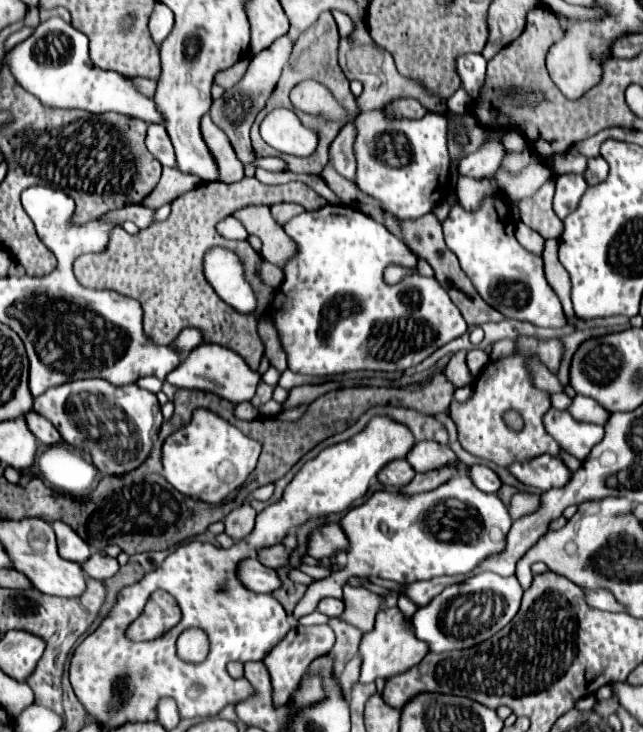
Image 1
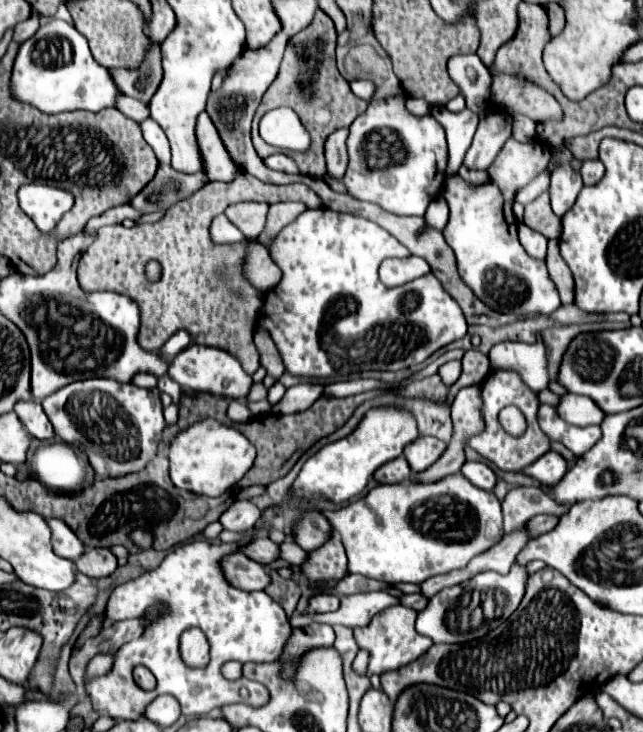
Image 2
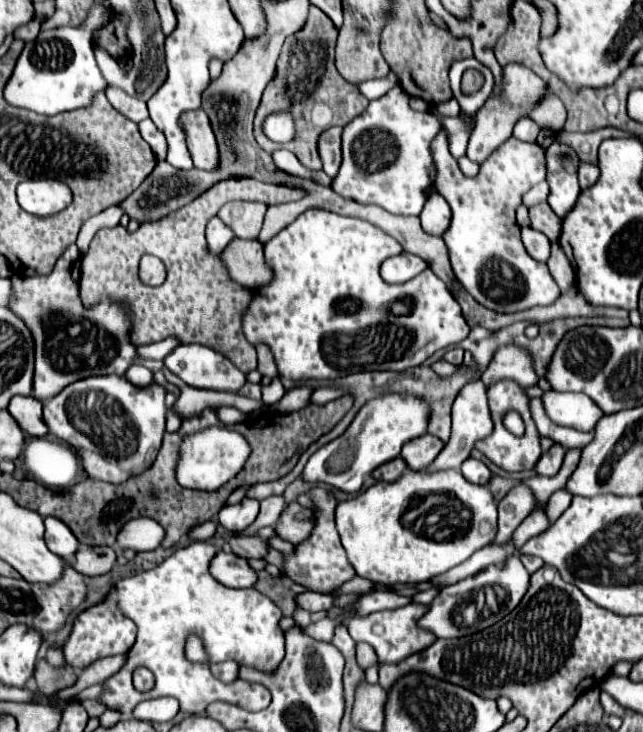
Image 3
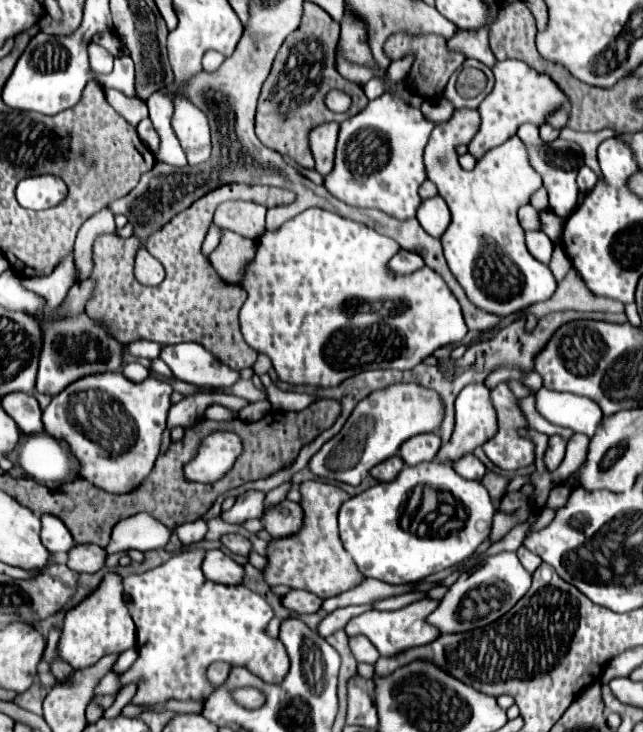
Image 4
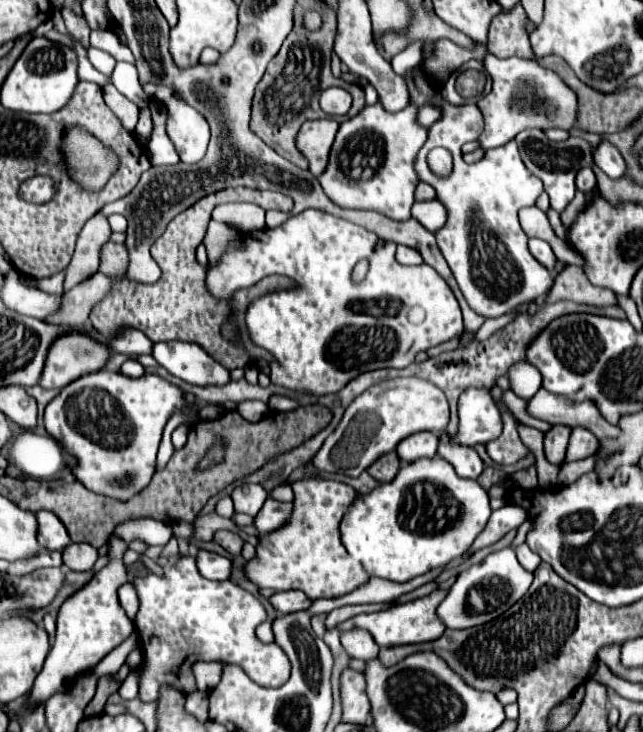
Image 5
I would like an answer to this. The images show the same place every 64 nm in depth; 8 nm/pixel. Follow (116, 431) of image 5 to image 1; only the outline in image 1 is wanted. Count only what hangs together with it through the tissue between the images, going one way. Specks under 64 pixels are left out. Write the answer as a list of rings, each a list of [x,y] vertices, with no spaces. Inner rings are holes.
[[[74,380],[46,390],[34,400],[34,410],[46,416],[62,440],[86,450],[102,474],[124,474],[136,470],[154,446],[154,438],[164,422],[156,394],[136,384],[112,386],[106,380]]]

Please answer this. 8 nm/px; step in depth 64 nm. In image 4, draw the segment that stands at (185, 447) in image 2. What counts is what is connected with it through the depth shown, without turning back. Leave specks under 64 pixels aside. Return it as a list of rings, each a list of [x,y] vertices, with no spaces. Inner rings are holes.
[[[214,432],[202,440],[198,454],[184,466],[184,474],[192,482],[216,482],[232,468],[240,452],[242,444],[234,432]]]

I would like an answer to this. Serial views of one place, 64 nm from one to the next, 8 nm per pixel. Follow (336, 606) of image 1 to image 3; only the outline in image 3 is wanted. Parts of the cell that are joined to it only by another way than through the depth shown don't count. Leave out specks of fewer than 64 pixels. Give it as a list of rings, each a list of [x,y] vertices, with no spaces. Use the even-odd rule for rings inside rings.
[[[300,592],[296,594],[296,606],[304,608],[308,612],[318,612],[318,610],[330,610],[332,608],[332,596],[318,594],[318,592]]]

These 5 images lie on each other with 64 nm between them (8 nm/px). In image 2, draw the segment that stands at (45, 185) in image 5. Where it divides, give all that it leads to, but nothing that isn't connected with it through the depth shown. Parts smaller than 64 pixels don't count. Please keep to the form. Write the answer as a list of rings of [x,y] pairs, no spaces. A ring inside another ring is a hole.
[[[32,182],[20,186],[18,202],[42,232],[50,232],[62,214],[70,210],[70,192]]]

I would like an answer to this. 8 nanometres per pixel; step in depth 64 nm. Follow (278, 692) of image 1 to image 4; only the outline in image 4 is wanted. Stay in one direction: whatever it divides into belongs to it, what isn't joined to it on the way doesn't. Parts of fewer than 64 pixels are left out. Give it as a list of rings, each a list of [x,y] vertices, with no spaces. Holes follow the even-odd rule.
[[[348,606],[348,608],[338,608],[338,610],[330,612],[330,614],[320,622],[318,634],[326,638],[326,636],[334,634],[336,630],[344,628],[350,618],[354,618],[354,616],[362,614],[362,612],[368,612],[368,610],[372,610],[372,606]]]

